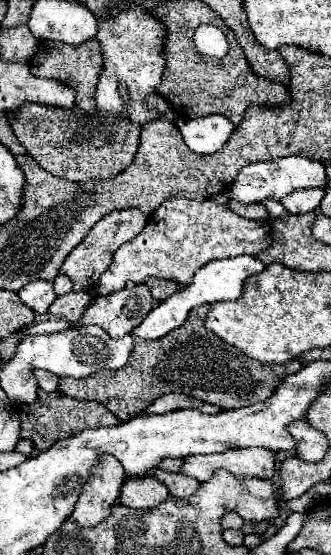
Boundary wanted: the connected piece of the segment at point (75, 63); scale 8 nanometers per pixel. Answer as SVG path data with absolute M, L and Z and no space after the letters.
M92 38L86 40L80 46L64 46L62 42L40 42L38 52L30 60L30 72L38 78L52 78L58 80L66 86L70 86L76 92L76 102L74 106L84 110L86 114L92 114L96 110L96 82L98 82L98 72L102 66L100 58L100 44Z

